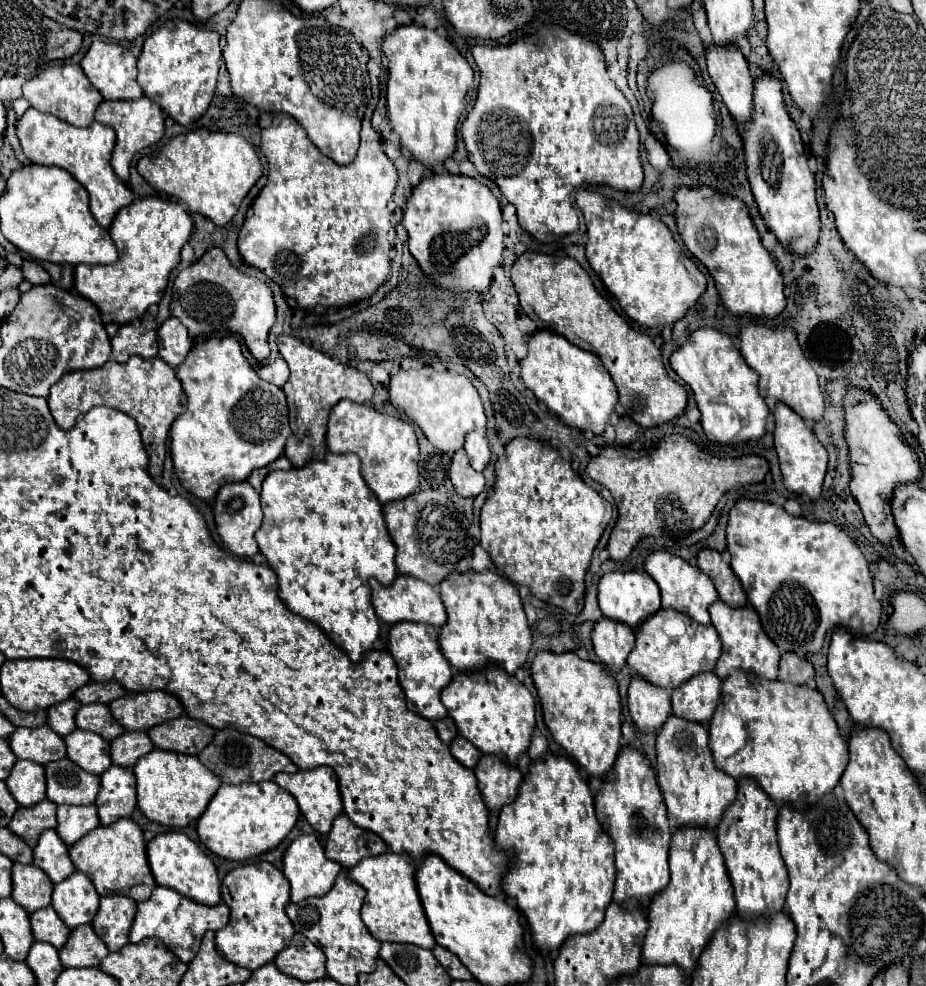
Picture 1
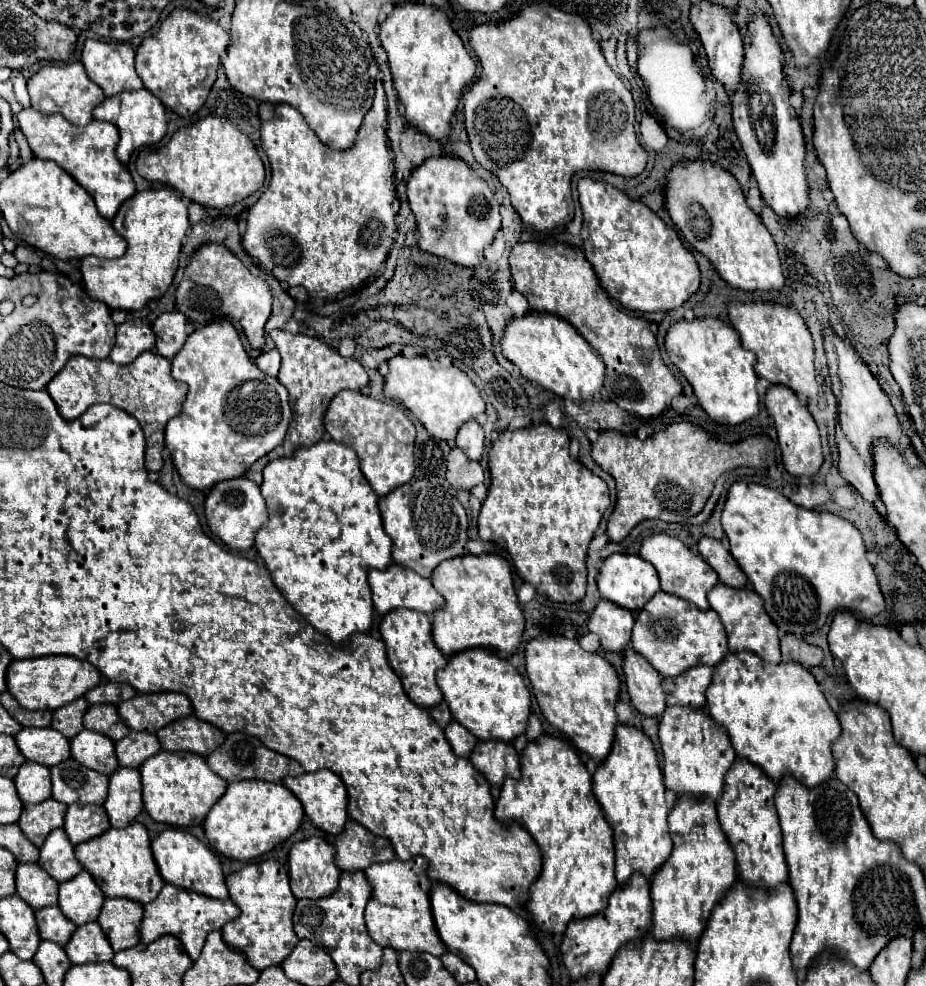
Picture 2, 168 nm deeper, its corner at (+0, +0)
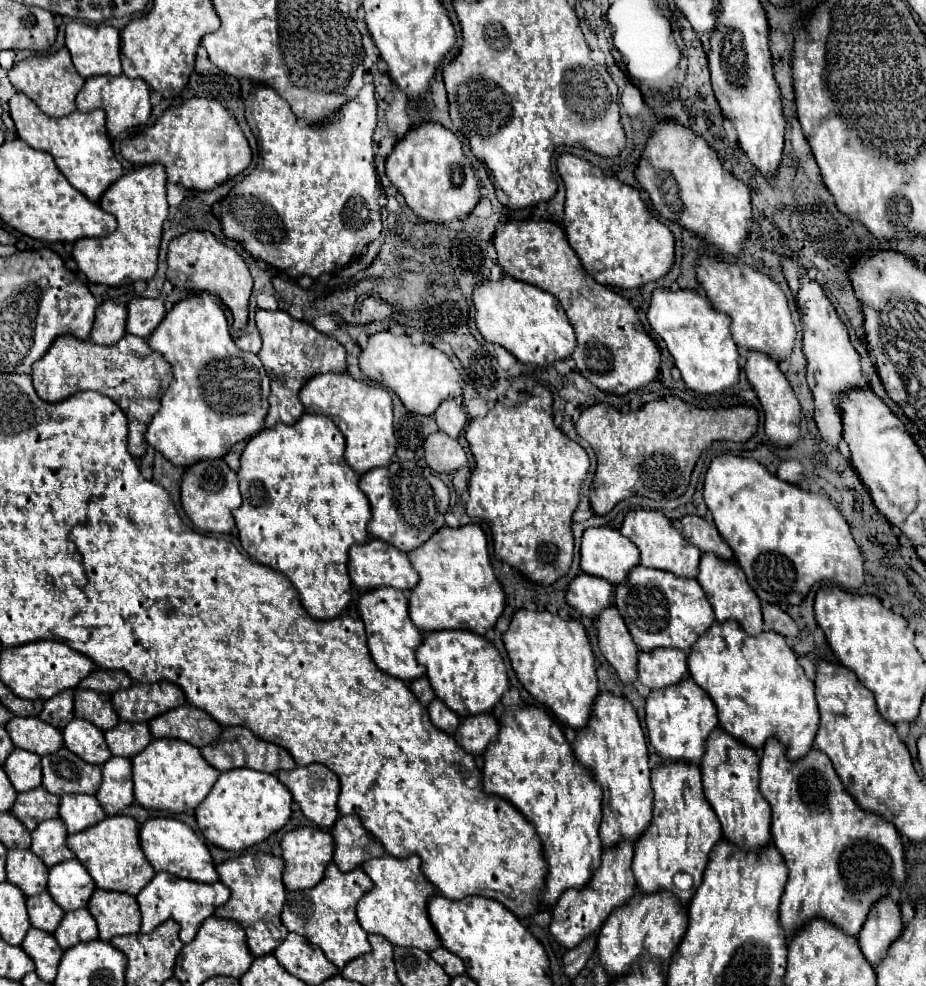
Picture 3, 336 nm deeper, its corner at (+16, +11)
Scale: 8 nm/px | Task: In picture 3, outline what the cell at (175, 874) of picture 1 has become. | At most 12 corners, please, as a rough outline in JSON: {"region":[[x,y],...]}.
{"region":[[152,818],[140,846],[156,872],[212,884],[218,874],[196,832]]}

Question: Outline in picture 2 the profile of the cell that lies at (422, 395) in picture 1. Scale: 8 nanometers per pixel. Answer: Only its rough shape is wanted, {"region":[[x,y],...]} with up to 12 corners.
{"region":[[392,357],[384,395],[432,437],[452,441],[484,413],[464,371]]}

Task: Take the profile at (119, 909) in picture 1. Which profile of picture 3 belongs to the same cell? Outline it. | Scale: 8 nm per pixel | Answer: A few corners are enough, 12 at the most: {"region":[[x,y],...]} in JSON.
{"region":[[94,890],[88,912],[100,940],[140,930],[130,894]]}

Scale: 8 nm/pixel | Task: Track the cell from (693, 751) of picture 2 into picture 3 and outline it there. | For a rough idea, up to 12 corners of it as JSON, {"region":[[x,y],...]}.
{"region":[[690,678],[646,698],[664,762],[700,764],[716,706]]}

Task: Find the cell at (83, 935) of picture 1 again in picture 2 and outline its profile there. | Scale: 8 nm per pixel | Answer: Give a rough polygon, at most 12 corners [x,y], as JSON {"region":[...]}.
{"region":[[98,923],[80,925],[64,949],[74,965],[110,961]]}

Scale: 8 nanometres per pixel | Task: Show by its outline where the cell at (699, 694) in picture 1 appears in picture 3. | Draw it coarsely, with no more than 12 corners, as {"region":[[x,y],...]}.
{"region":[[682,650],[640,652],[638,680],[650,690],[688,674]]}

